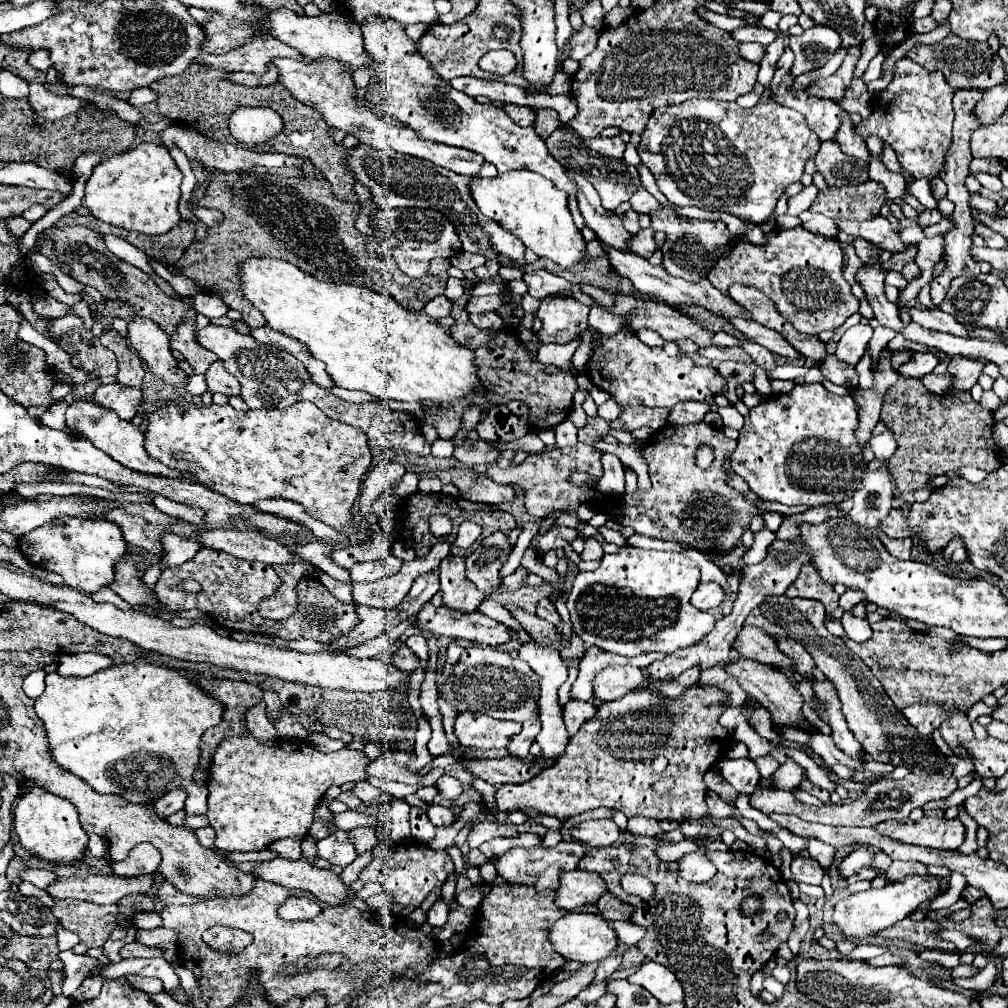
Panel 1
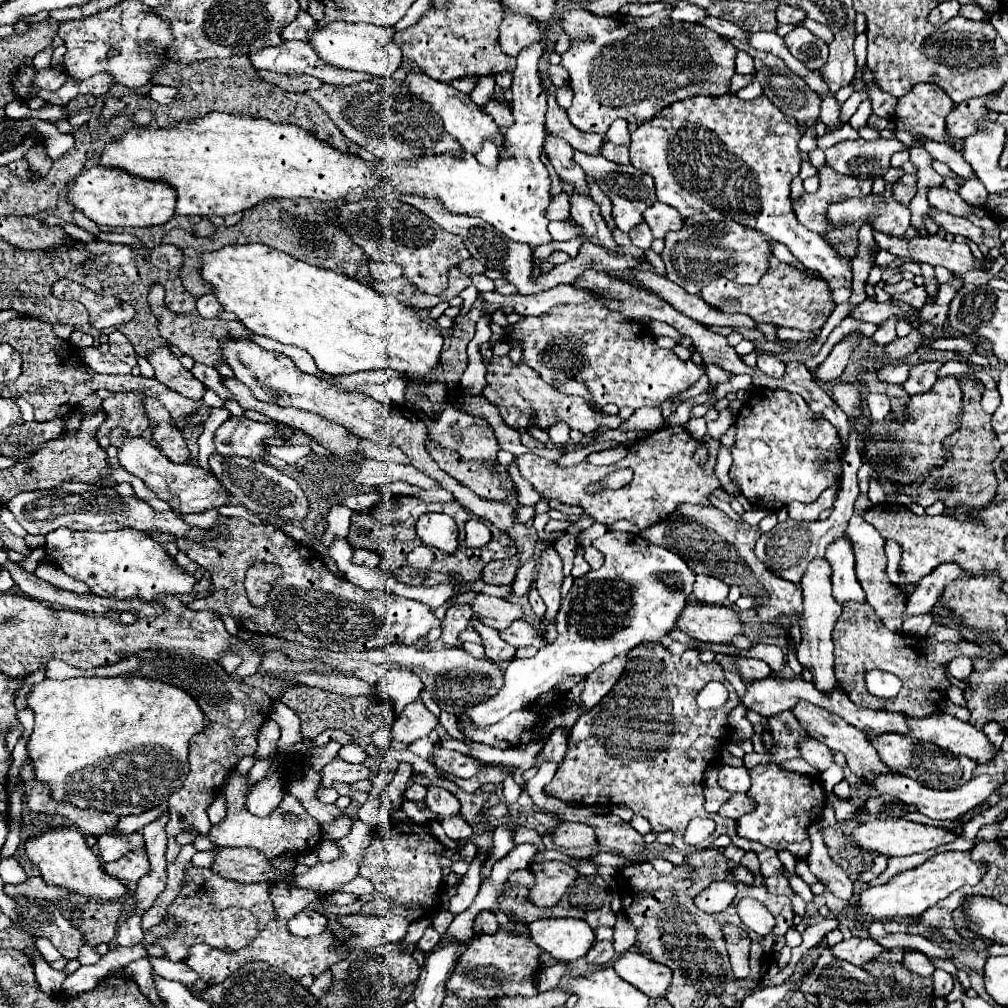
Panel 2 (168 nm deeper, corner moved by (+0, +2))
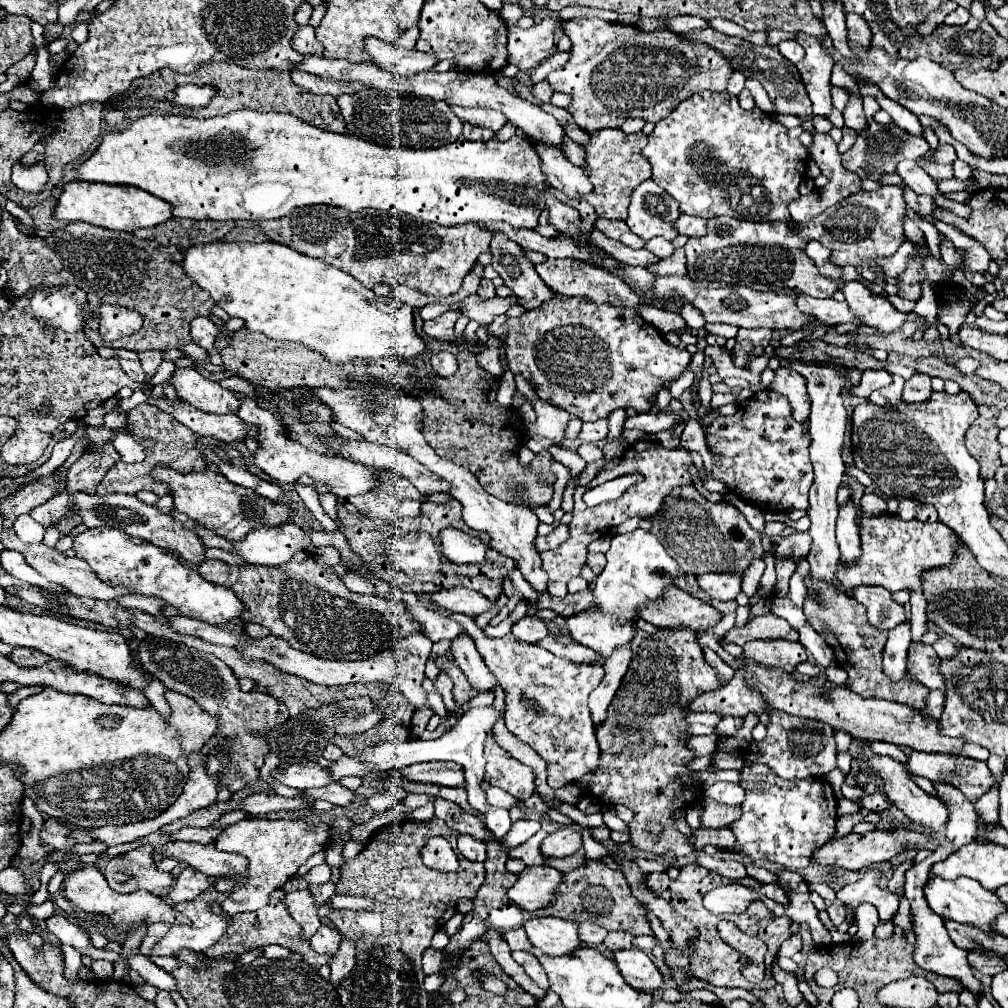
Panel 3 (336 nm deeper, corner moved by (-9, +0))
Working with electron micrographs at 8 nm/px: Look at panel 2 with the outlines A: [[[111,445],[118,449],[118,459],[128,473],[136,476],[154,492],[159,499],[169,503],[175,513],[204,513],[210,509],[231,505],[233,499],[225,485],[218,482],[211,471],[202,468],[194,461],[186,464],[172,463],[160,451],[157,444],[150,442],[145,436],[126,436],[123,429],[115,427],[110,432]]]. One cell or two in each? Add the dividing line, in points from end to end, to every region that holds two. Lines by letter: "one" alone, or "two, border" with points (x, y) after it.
A: one

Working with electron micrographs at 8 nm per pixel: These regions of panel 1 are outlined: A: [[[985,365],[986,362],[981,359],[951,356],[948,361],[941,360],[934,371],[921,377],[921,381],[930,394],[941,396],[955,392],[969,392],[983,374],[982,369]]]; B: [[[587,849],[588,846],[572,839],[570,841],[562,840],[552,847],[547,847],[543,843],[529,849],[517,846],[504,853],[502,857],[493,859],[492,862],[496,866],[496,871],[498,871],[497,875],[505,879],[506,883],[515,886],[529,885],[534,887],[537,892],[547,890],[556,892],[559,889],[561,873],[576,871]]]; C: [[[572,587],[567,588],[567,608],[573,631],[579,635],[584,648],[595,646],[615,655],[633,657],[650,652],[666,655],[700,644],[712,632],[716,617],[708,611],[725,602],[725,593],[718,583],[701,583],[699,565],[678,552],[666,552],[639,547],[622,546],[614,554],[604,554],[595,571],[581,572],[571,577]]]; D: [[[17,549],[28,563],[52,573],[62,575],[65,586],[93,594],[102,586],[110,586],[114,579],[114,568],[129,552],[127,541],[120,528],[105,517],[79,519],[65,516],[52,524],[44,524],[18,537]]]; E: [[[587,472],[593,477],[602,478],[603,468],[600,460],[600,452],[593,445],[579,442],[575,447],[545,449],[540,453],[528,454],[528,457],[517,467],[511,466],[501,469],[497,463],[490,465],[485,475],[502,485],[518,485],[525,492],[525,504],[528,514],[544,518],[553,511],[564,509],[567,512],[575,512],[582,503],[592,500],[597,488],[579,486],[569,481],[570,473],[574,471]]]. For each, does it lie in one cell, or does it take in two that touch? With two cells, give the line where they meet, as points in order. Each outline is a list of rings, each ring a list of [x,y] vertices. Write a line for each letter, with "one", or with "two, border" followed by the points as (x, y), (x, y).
A: two, border (947, 361), (948, 372), (953, 379), (953, 384), (946, 391), (947, 393)
B: one
C: two, border (700, 582), (693, 591), (689, 601), (697, 608), (707, 612)
D: one
E: one

